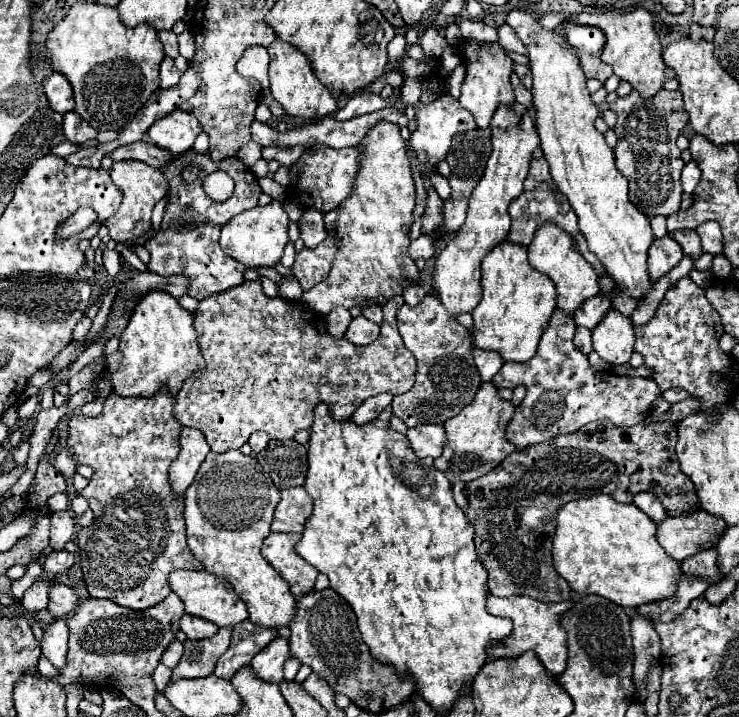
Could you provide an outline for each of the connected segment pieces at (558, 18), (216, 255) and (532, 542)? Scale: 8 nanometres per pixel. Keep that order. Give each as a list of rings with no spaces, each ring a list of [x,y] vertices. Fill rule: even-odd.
[[[542,15],[540,19],[538,19],[538,23],[544,27],[544,29],[556,29],[560,23],[564,23],[564,21],[570,21],[570,17],[566,17],[566,15]]]
[[[194,149],[186,151],[184,155],[174,157],[172,161],[168,161],[162,167],[162,173],[166,175],[170,189],[168,189],[168,201],[166,201],[166,209],[164,209],[164,219],[162,219],[162,227],[160,231],[148,239],[144,243],[144,247],[150,253],[150,263],[148,263],[148,271],[158,273],[158,275],[172,275],[172,273],[182,273],[182,275],[190,275],[192,285],[188,295],[196,297],[196,299],[204,299],[210,297],[218,291],[226,291],[230,287],[240,285],[244,279],[244,271],[246,267],[242,263],[238,263],[236,259],[230,259],[222,247],[218,245],[220,239],[220,231],[222,227],[238,213],[242,213],[244,209],[252,209],[258,203],[260,197],[260,185],[258,185],[258,177],[252,173],[250,167],[246,167],[242,161],[234,159],[234,157],[226,157],[222,161],[216,161],[214,167],[216,171],[226,171],[236,187],[230,199],[226,201],[214,201],[204,193],[202,187],[202,179],[194,181],[194,183],[184,183],[180,177],[180,171],[184,165],[198,165],[202,171],[206,171],[204,161],[212,161],[210,153],[196,153]]]
[[[598,421],[582,427],[574,435],[562,435],[558,439],[552,439],[550,443],[542,445],[530,445],[526,449],[514,451],[508,455],[494,471],[482,475],[480,479],[474,479],[470,483],[456,483],[454,489],[454,501],[458,507],[466,513],[468,521],[474,527],[474,545],[478,551],[478,559],[488,571],[488,591],[496,597],[510,597],[510,595],[528,595],[538,601],[546,603],[558,603],[558,601],[570,601],[572,589],[570,585],[556,573],[552,567],[536,567],[536,563],[550,557],[552,561],[552,537],[554,537],[554,517],[556,511],[574,499],[584,499],[598,493],[612,495],[620,503],[632,503],[634,495],[640,491],[652,491],[662,505],[668,509],[668,515],[678,513],[690,513],[700,509],[694,483],[680,471],[678,457],[676,457],[676,425],[670,421],[658,423],[658,421],[644,421],[634,427],[614,427],[612,423]],[[530,505],[544,505],[548,509],[548,521],[544,527],[528,527],[522,521],[522,515],[526,507]]]

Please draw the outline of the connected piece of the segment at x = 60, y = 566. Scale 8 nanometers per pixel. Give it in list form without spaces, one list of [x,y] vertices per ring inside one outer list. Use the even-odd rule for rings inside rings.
[[[62,549],[62,551],[52,551],[50,555],[46,555],[42,561],[42,569],[58,575],[58,573],[64,573],[66,569],[70,569],[72,563],[74,563],[74,555]]]

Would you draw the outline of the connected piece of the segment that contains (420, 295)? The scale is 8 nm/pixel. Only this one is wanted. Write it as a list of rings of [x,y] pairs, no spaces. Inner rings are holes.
[[[414,285],[414,287],[406,287],[406,291],[402,293],[404,295],[404,301],[406,301],[406,305],[410,305],[410,307],[416,307],[422,299],[424,299],[424,289],[420,287],[420,285]]]

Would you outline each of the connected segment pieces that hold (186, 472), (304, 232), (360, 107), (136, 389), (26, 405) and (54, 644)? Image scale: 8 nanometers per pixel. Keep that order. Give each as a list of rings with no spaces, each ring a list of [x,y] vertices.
[[[184,427],[180,433],[180,445],[182,451],[170,465],[170,487],[174,493],[182,495],[194,481],[202,461],[210,453],[210,447],[206,443],[206,437],[198,429]]]
[[[314,207],[304,209],[298,225],[300,225],[300,235],[302,235],[306,247],[316,247],[328,235],[328,231],[324,227],[324,221],[322,221],[322,213],[314,211]]]
[[[356,93],[342,109],[338,109],[334,113],[334,119],[338,121],[348,121],[352,117],[358,117],[358,115],[364,115],[364,113],[372,113],[372,111],[378,111],[378,109],[384,109],[384,107],[390,107],[390,103],[394,103],[394,95],[390,99],[380,99],[378,95],[372,95],[372,93]]]
[[[148,291],[142,295],[120,337],[120,351],[124,359],[112,377],[112,393],[120,397],[150,397],[162,385],[176,395],[182,381],[204,367],[198,333],[194,329],[194,315],[180,307],[178,299],[166,291]]]
[[[39,395],[29,397],[21,406],[18,408],[18,415],[20,419],[30,418],[39,407]]]
[[[62,619],[46,625],[44,639],[42,639],[42,653],[50,659],[56,669],[66,665],[66,651],[68,651],[68,627]]]

